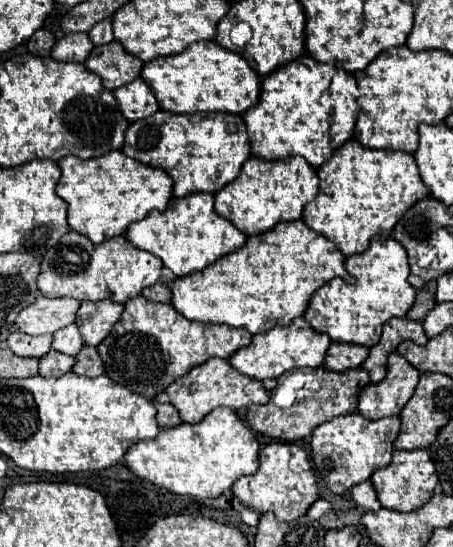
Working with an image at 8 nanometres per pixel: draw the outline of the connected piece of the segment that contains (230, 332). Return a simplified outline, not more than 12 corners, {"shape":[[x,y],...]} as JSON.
{"shape":[[136,296],[100,342],[106,376],[152,400],[244,328]]}

